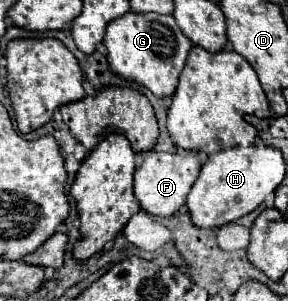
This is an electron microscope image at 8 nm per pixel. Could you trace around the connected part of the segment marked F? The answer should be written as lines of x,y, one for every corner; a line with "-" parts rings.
177,149
177,153
149,151
145,153
145,157
149,159
143,159
143,165
135,171
135,185
133,185
135,199
139,201
141,211
157,217
171,217
187,201
187,193
193,187
201,169
199,157
195,151
183,151
183,149

